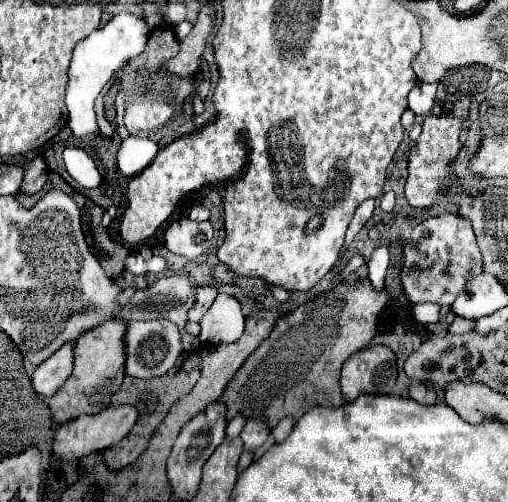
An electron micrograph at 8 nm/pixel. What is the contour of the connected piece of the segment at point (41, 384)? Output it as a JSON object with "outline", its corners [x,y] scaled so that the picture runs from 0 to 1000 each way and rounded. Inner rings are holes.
{"outline":[[[128,687],[112,703],[104,703],[104,711],[73,727],[61,751],[69,783],[81,791],[104,791],[124,771],[128,755],[140,743],[140,731],[144,731],[144,687]]]}

